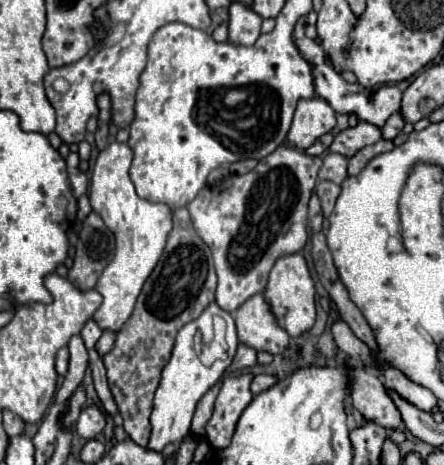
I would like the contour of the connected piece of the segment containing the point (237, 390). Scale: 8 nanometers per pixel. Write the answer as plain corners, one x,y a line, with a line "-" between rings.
253,373
223,377
223,385
215,399
213,417
207,423
207,441
215,449
225,449
231,443
235,425
241,413
245,411
245,407
253,399
253,393
249,389
251,381
253,381

